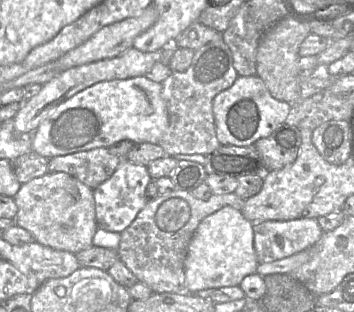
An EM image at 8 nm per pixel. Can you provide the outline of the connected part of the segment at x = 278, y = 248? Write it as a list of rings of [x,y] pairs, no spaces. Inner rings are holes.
[[[310,218],[253,223],[253,232],[259,263],[283,259],[310,248],[323,234],[316,219]]]

